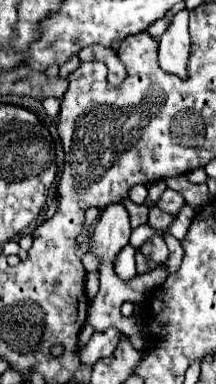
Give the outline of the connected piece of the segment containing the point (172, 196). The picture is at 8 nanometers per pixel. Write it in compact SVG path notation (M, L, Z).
M167 188L167 190L161 194L161 198L155 202L155 206L157 206L159 210L165 210L165 212L169 212L169 214L177 214L183 204L185 204L183 196L181 196L179 192L171 190L171 188Z

